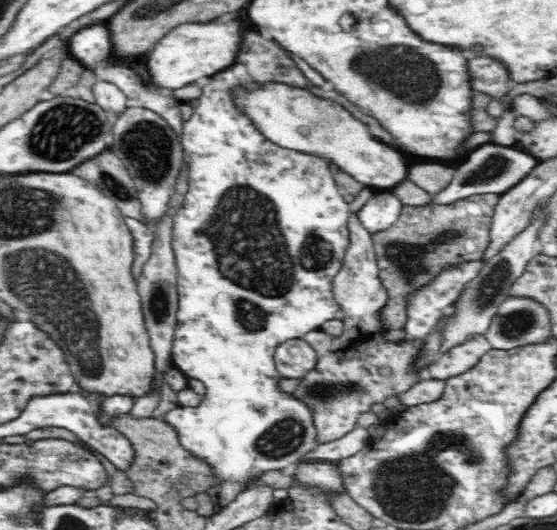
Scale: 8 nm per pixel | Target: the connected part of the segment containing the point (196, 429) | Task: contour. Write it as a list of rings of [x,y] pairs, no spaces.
[[[103,21],[82,27],[68,39],[66,44],[68,45],[70,55],[78,59],[85,67],[90,68],[97,76],[97,79],[117,85],[126,94],[128,99],[138,99],[138,101],[142,102],[142,107],[148,108],[160,115],[176,135],[180,136],[181,144],[185,149],[185,161],[191,167],[188,174],[188,193],[185,195],[182,208],[175,213],[172,228],[172,247],[175,253],[175,265],[178,268],[177,289],[179,296],[179,306],[176,312],[178,325],[176,325],[176,335],[174,335],[174,341],[172,341],[172,361],[186,375],[200,379],[206,386],[207,393],[199,407],[183,408],[177,406],[164,413],[161,417],[170,426],[174,426],[180,445],[184,449],[188,450],[190,454],[206,460],[208,466],[212,467],[212,472],[214,472],[216,477],[216,486],[208,487],[206,493],[216,513],[229,503],[232,503],[240,492],[251,488],[256,483],[256,479],[259,479],[260,475],[264,472],[282,470],[288,467],[288,465],[292,465],[292,463],[298,463],[304,459],[304,456],[308,452],[316,449],[318,445],[316,441],[316,428],[314,427],[314,421],[312,421],[312,409],[304,404],[303,401],[295,399],[295,397],[290,397],[290,395],[284,395],[282,391],[278,391],[278,381],[282,379],[282,376],[278,374],[278,370],[276,370],[271,360],[276,347],[280,343],[287,342],[290,339],[303,339],[309,332],[322,329],[323,323],[330,321],[330,319],[343,319],[344,312],[340,304],[336,303],[332,285],[334,277],[342,271],[344,256],[350,245],[348,220],[352,212],[348,203],[338,193],[338,185],[334,182],[325,159],[321,159],[317,155],[296,155],[300,151],[288,150],[287,147],[282,147],[284,151],[280,151],[280,147],[272,147],[272,143],[264,143],[264,139],[260,139],[260,133],[256,133],[256,131],[252,131],[252,127],[248,127],[248,121],[250,123],[252,121],[243,111],[235,109],[233,97],[231,97],[231,89],[234,86],[249,85],[245,85],[246,82],[242,82],[236,78],[236,75],[232,72],[232,67],[226,68],[216,73],[210,79],[203,81],[203,91],[199,97],[199,105],[194,109],[195,113],[190,119],[185,121],[181,115],[181,102],[174,99],[171,95],[162,95],[159,91],[145,85],[144,80],[142,80],[142,77],[136,70],[128,66],[128,58],[116,58],[116,55],[112,54],[111,31],[107,30]]]

